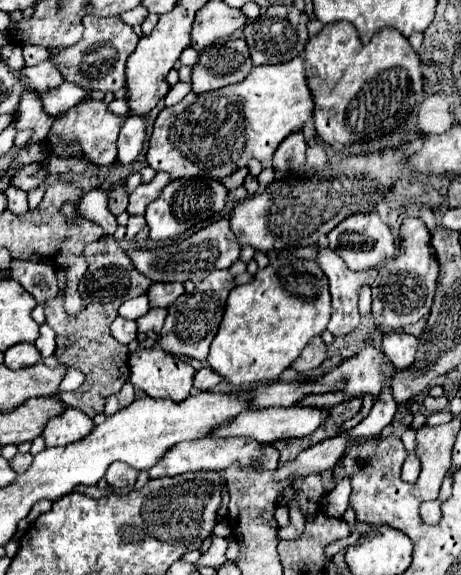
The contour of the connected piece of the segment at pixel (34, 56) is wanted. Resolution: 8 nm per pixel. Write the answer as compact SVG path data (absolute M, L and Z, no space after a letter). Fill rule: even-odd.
M28 46L28 48L24 48L24 60L26 60L26 64L28 66L36 66L36 64L40 64L40 62L44 62L44 60L50 60L50 50L46 50L46 48L36 48L36 46Z

